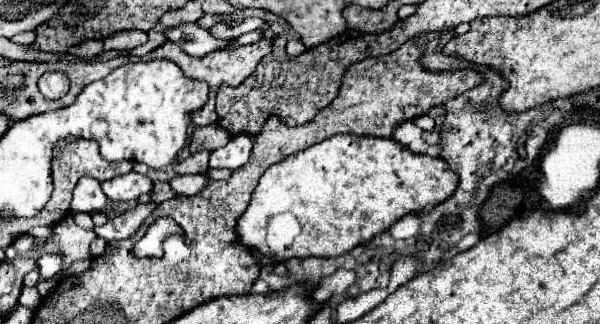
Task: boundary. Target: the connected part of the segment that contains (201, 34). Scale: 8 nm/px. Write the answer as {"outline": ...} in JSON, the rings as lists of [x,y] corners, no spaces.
{"outline":[[[188,22],[188,24],[180,24],[176,28],[168,28],[168,30],[164,30],[164,34],[168,40],[176,42],[186,54],[196,56],[196,58],[202,58],[216,50],[224,50],[236,42],[236,38],[232,38],[232,40],[216,38],[208,28],[202,28],[198,22]]]}

